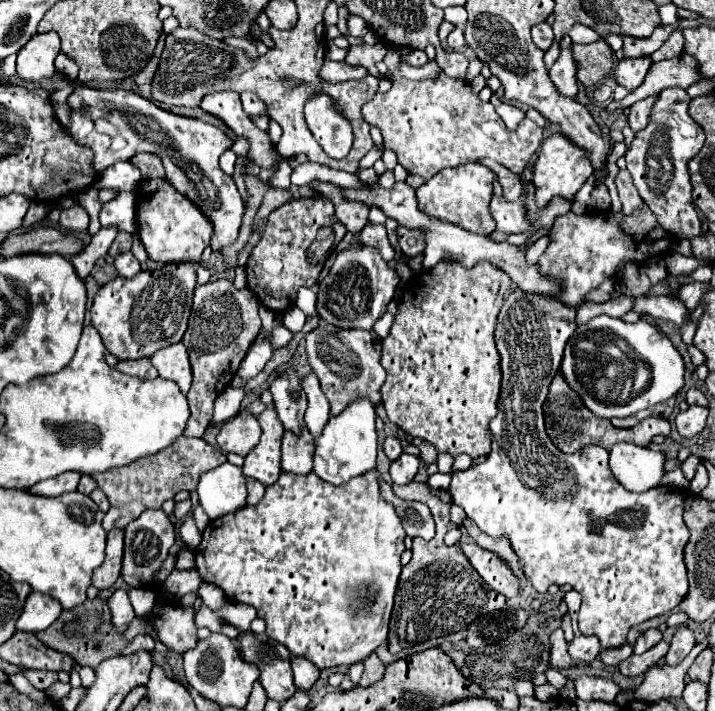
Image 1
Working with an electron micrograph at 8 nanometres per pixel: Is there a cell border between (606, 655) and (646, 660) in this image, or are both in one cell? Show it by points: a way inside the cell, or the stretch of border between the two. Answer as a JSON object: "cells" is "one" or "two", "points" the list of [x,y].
{"cells":"two","points":[[617,668],[617,666],[620,665],[622,661],[625,661],[626,659],[628,659],[628,657],[630,657],[630,655],[633,654]]}

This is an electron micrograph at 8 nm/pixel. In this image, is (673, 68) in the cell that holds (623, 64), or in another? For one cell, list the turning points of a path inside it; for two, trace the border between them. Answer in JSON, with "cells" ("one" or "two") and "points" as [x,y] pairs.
{"cells":"two","points":[[632,90],[643,83],[653,64]]}

